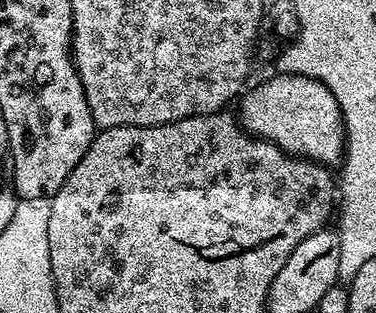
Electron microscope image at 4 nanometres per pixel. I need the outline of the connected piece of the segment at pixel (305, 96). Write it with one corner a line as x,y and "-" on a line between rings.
275,73
272,76
238,100
237,118
243,130
257,139
268,139
288,155
324,165
338,164
345,155
345,132
337,97
321,81
304,75

